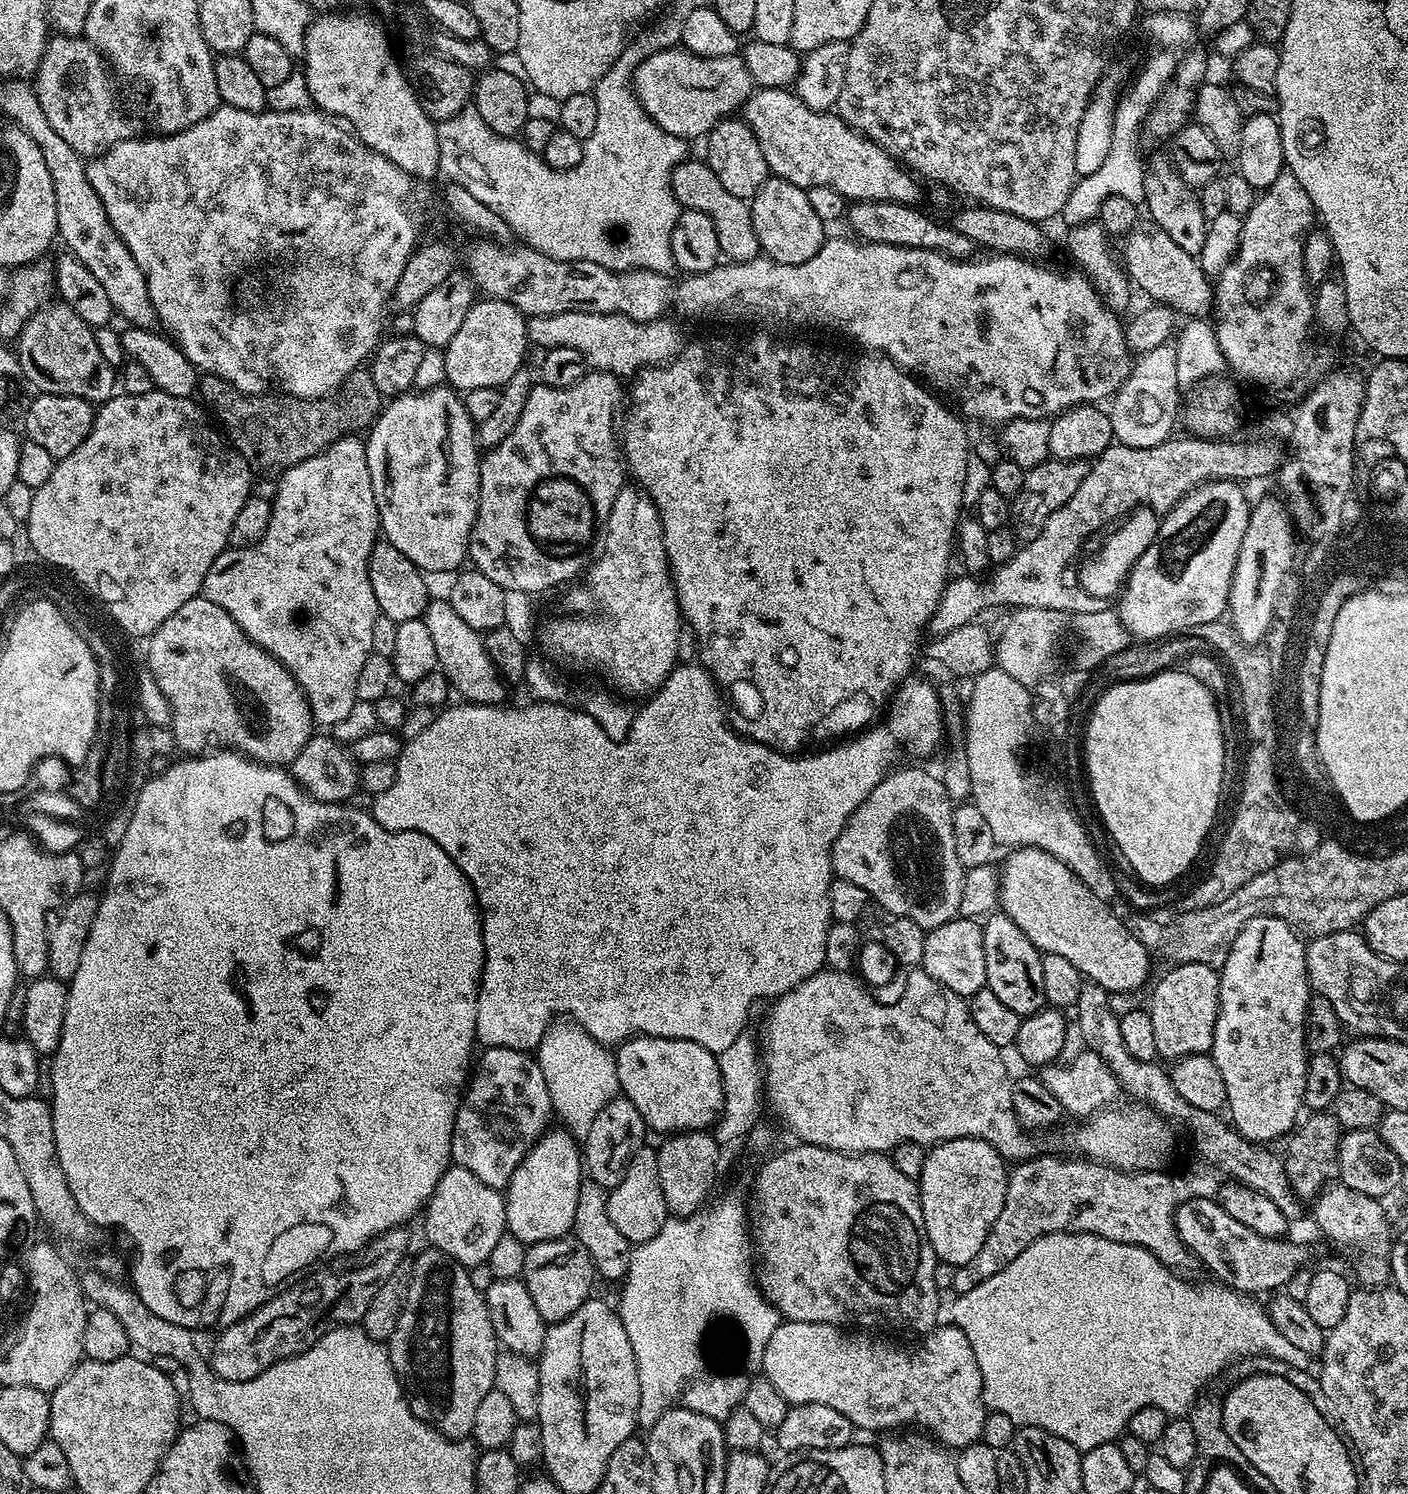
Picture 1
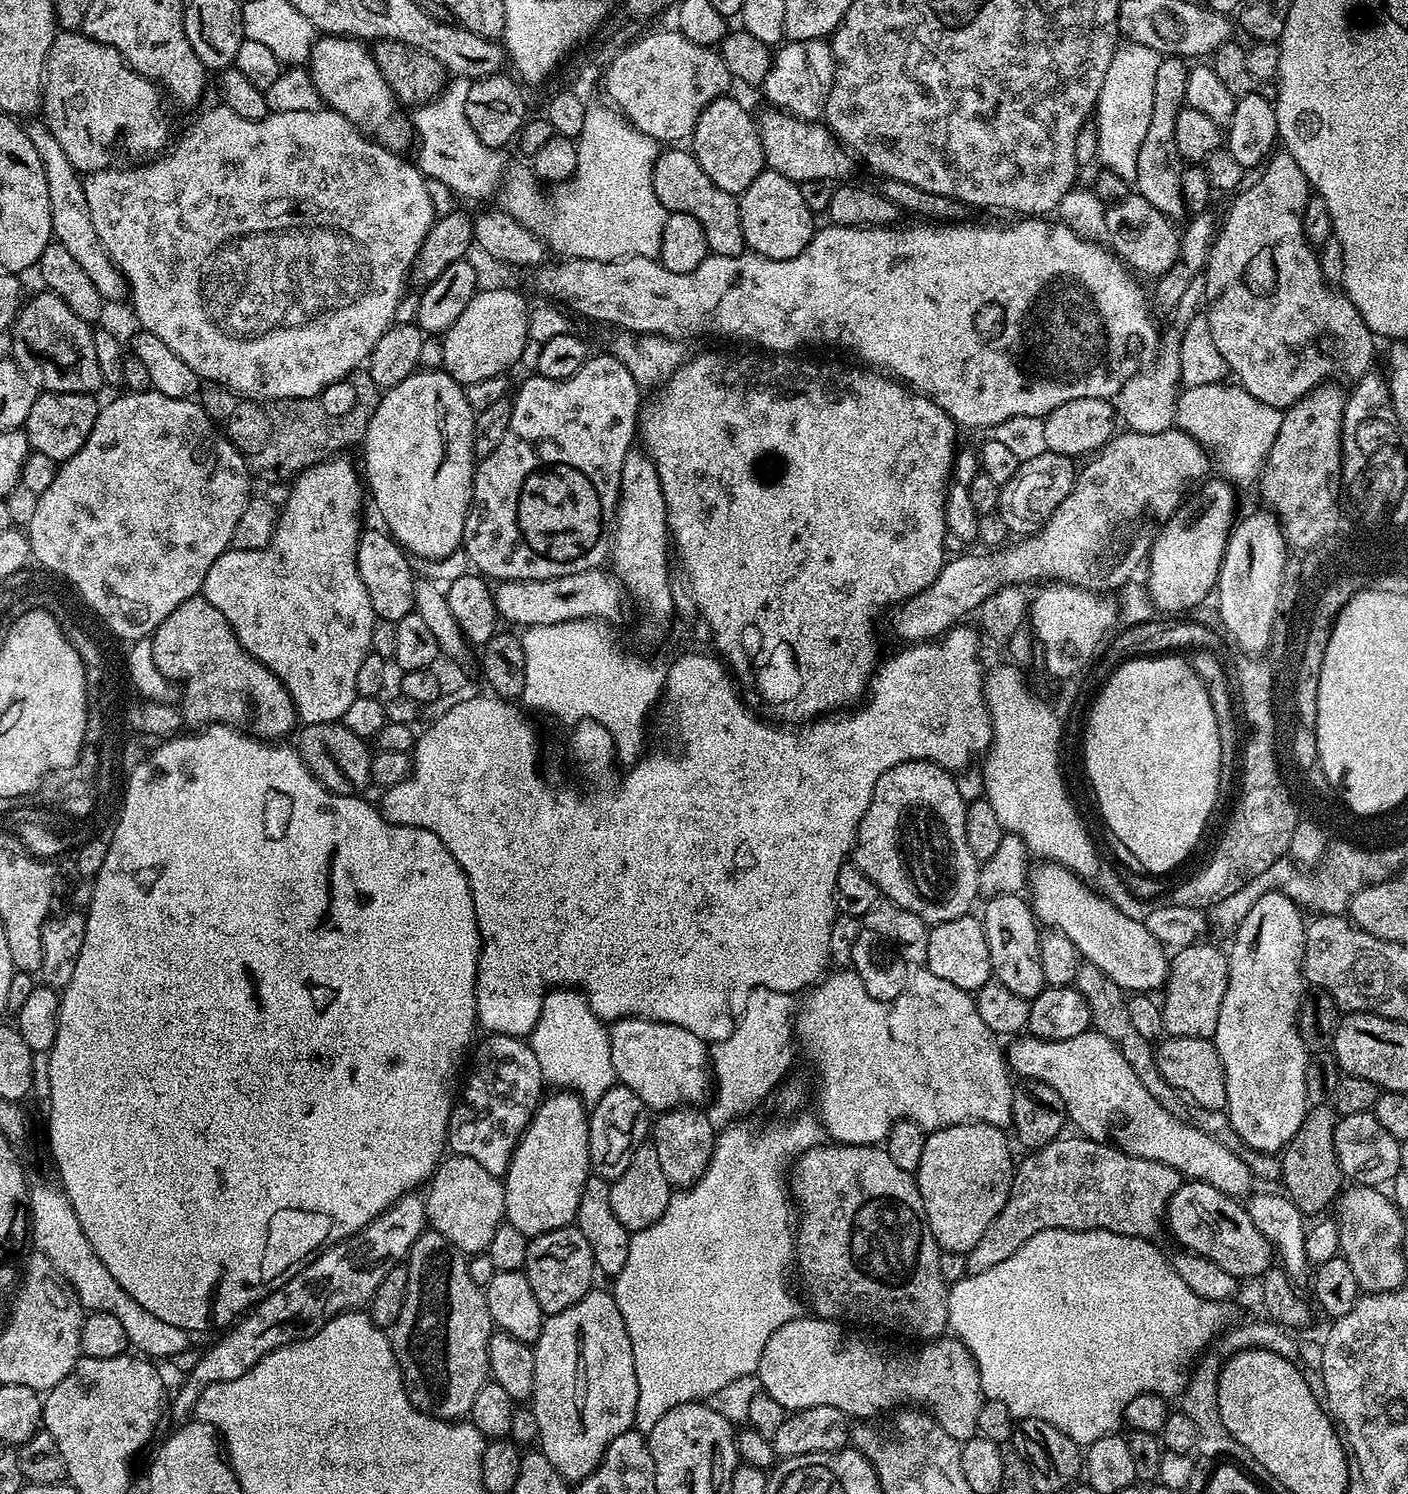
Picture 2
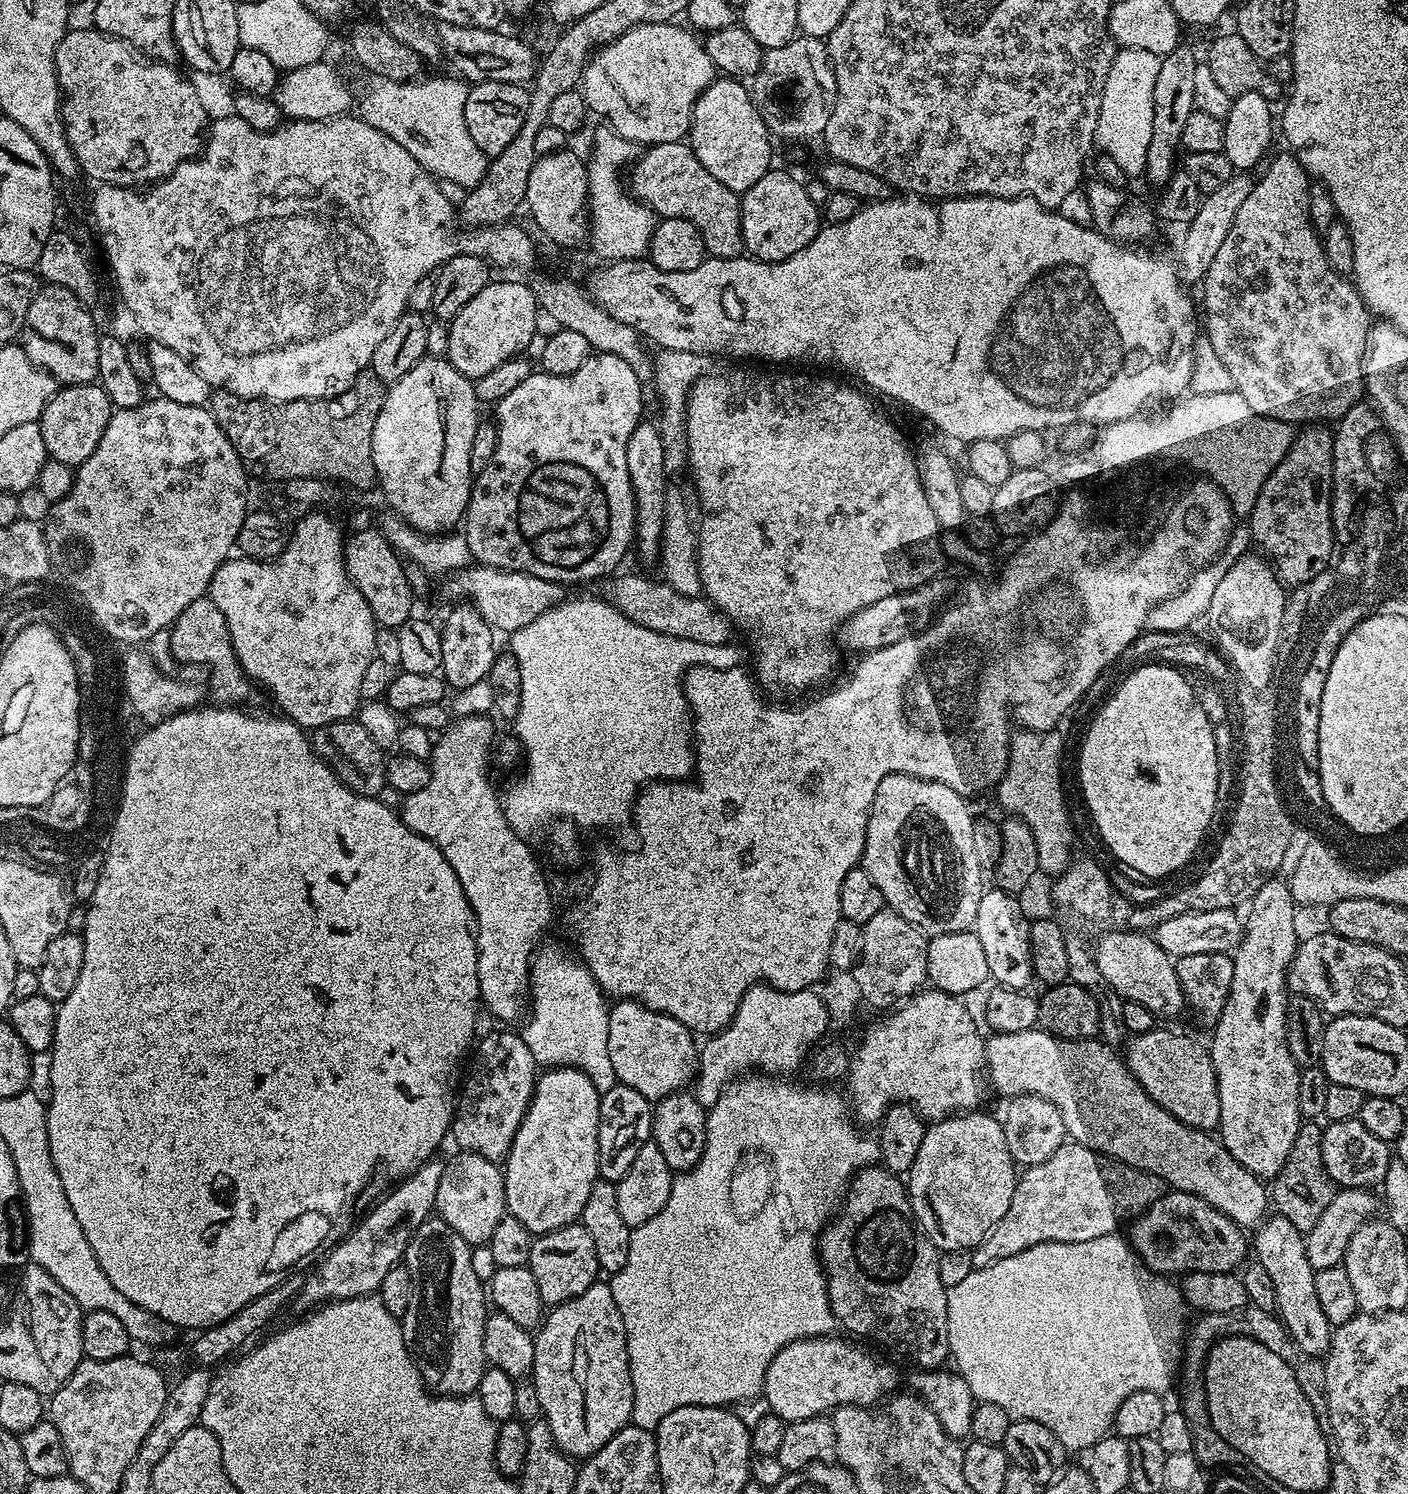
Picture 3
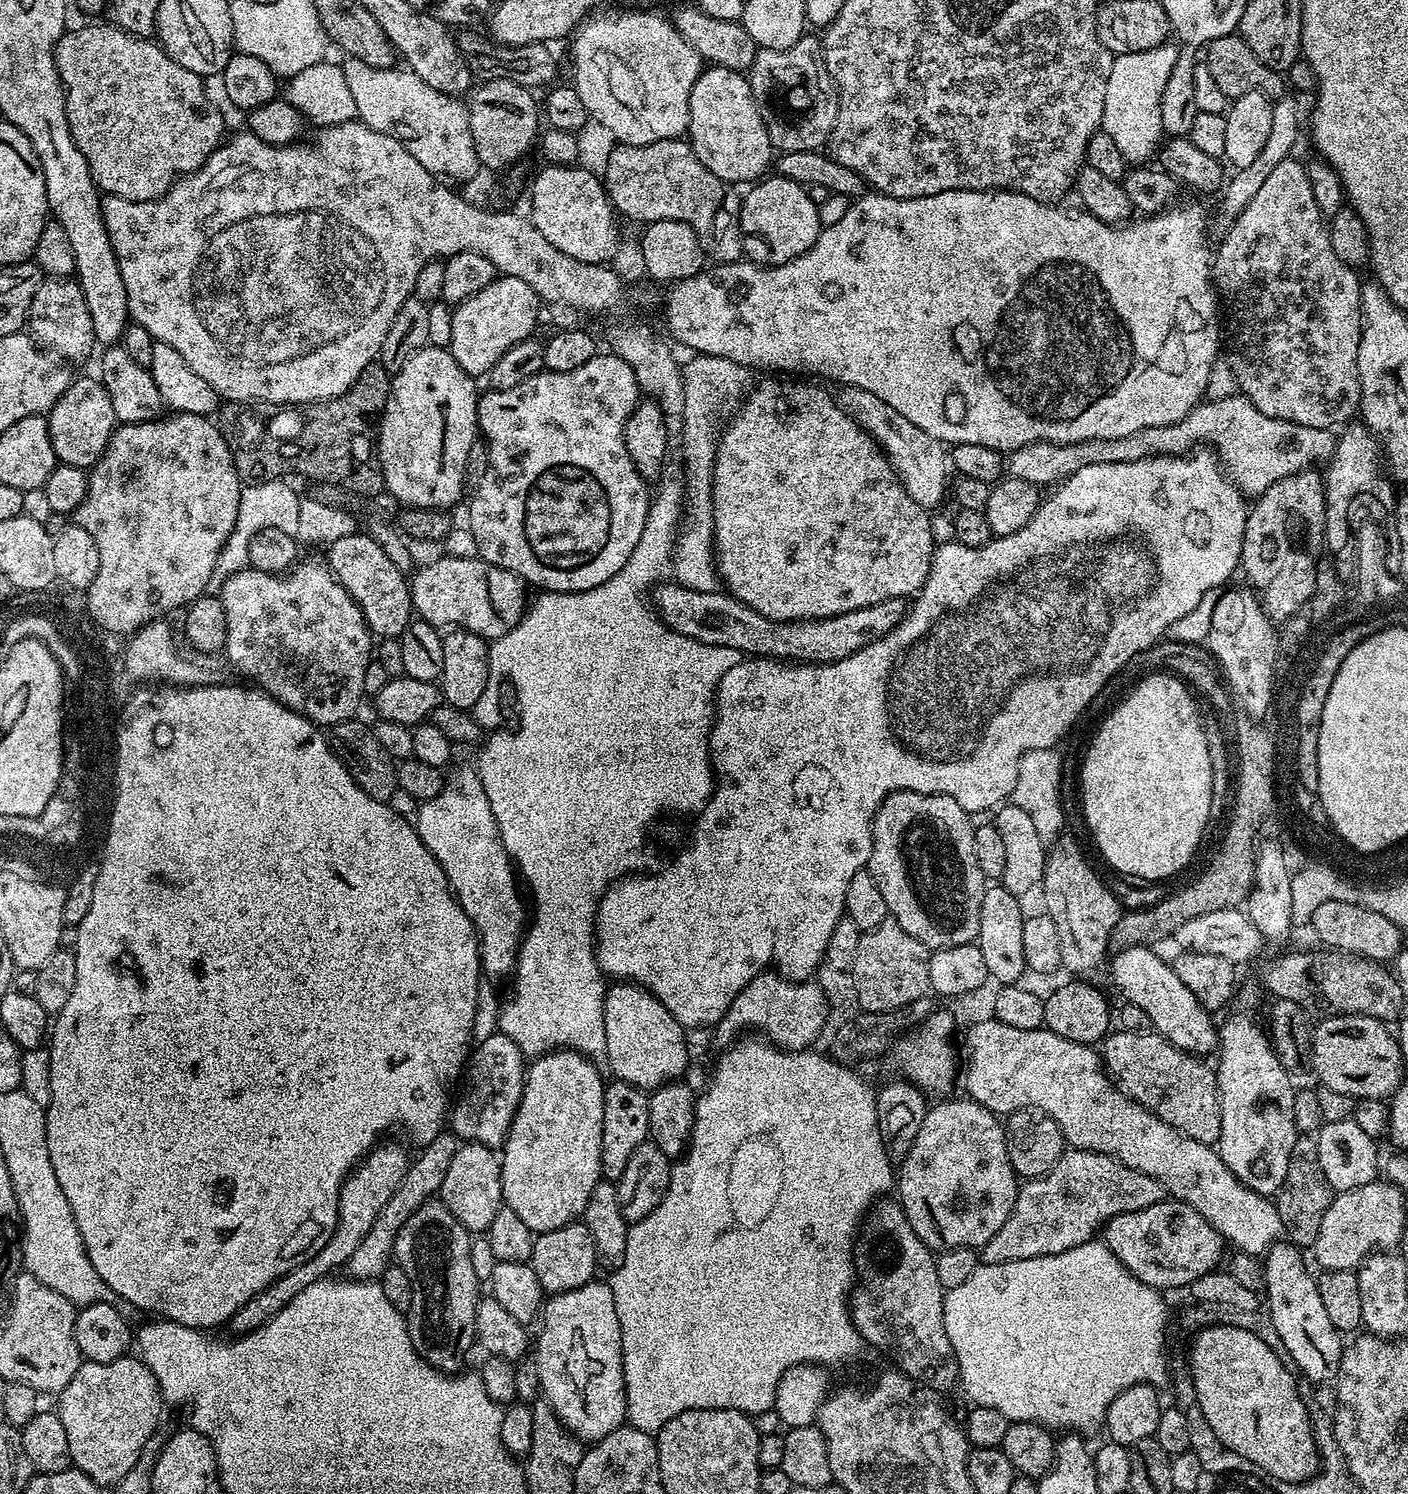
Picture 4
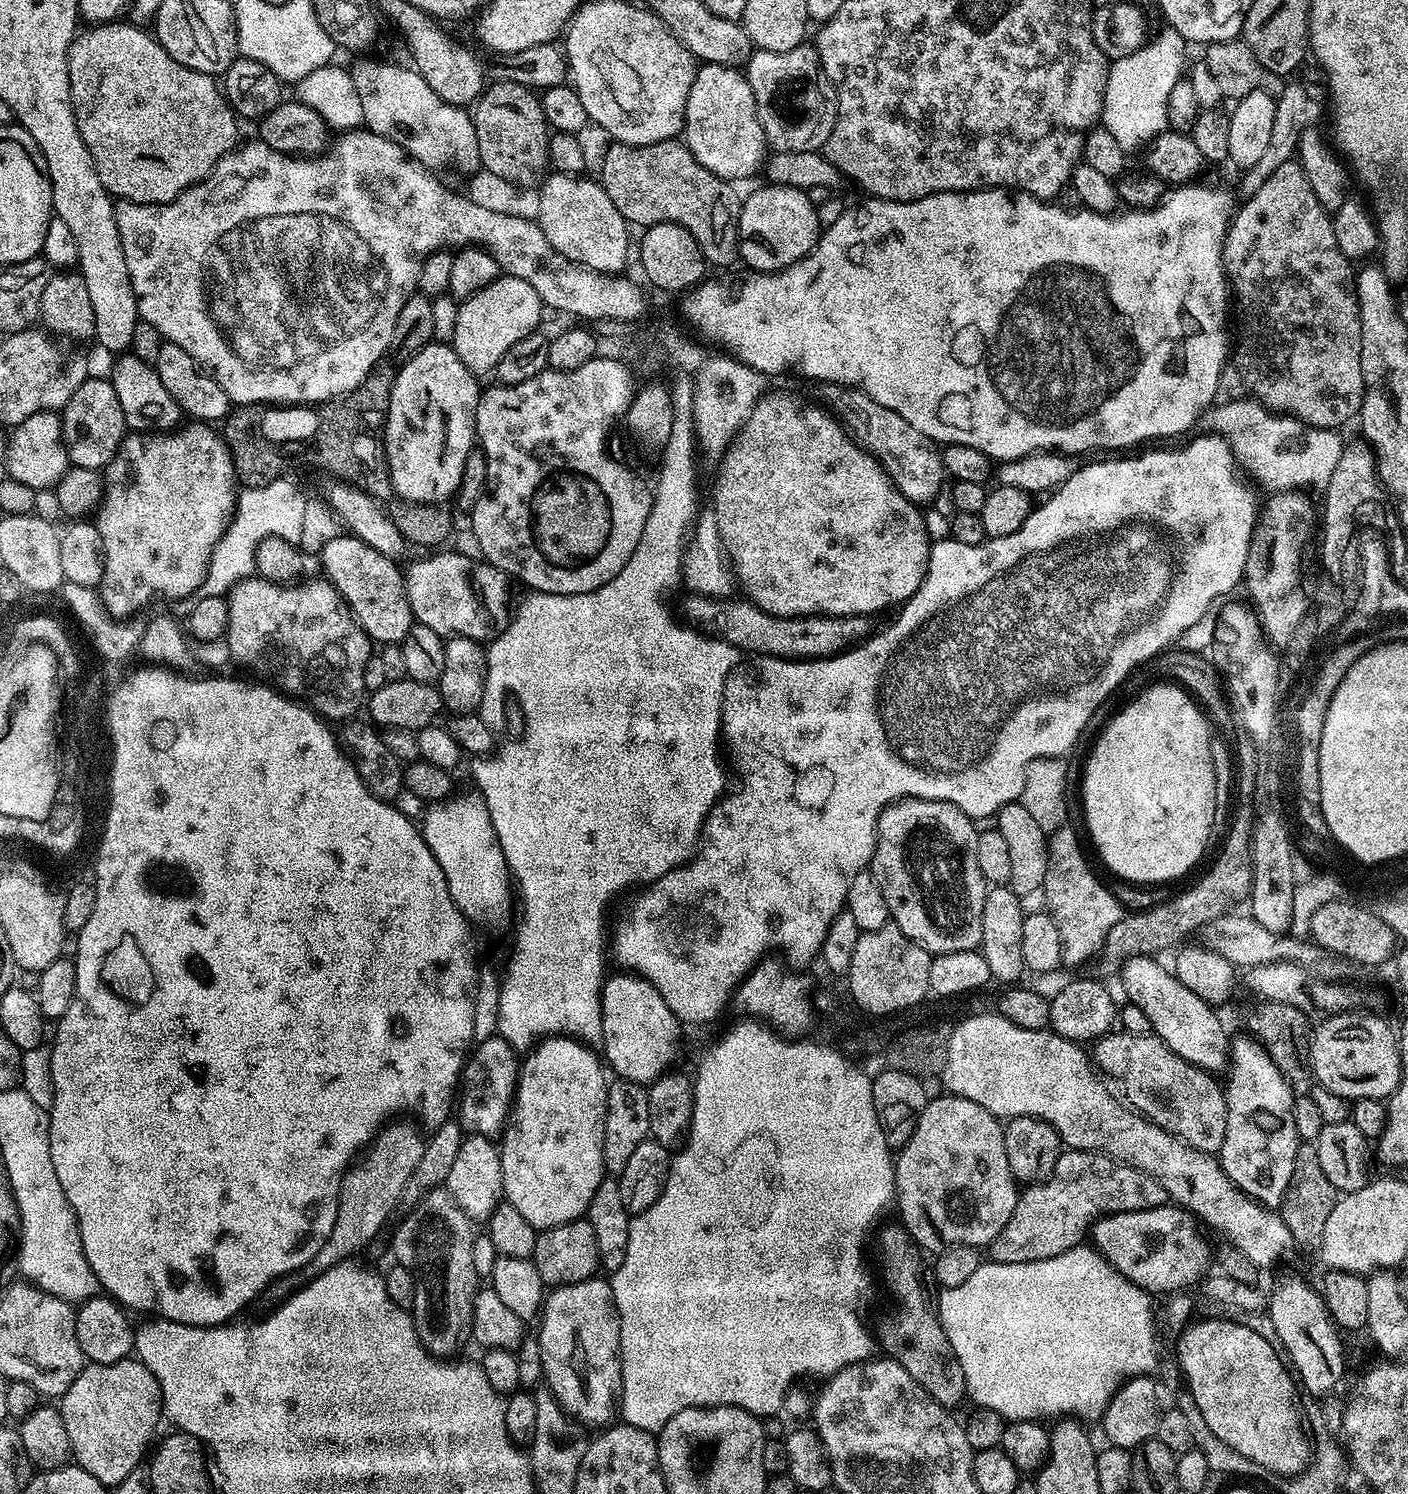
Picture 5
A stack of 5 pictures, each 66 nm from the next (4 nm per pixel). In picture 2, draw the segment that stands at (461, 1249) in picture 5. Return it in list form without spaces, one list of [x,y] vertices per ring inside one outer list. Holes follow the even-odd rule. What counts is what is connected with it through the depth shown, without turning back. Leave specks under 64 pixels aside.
[[[426,1230],[414,1242],[414,1246],[408,1252],[406,1267],[408,1270],[408,1289],[406,1290],[406,1298],[402,1306],[402,1314],[396,1320],[394,1327],[390,1332],[392,1341],[392,1349],[396,1355],[396,1361],[400,1364],[400,1372],[404,1376],[404,1389],[408,1391],[408,1401],[411,1402],[420,1412],[428,1412],[432,1416],[436,1416],[439,1420],[459,1420],[467,1417],[471,1413],[474,1406],[474,1397],[478,1395],[478,1390],[482,1390],[482,1386],[489,1383],[490,1373],[488,1370],[488,1343],[494,1331],[494,1325],[490,1318],[490,1310],[488,1303],[484,1297],[484,1288],[476,1285],[476,1280],[472,1277],[472,1272],[468,1269],[465,1253],[459,1252],[453,1244],[446,1238],[442,1238],[442,1234]]]

